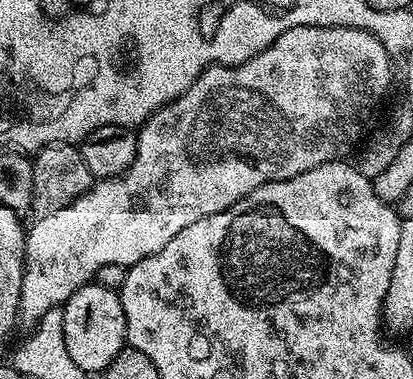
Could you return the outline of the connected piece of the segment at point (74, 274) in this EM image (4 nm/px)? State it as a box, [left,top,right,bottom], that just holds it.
[17,26,394,326]

